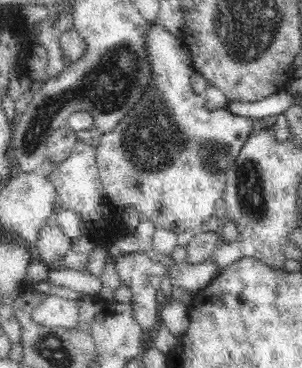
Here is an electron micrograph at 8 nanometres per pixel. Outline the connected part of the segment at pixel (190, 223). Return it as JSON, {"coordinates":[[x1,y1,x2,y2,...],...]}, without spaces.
{"coordinates":[[158,20,149,24,146,57,152,67,152,83,139,104,114,126,114,130,98,138,95,161,107,202,116,215,122,215,124,209,136,210,141,217,153,222,156,229,180,235,188,229,199,229,215,214,227,183,226,168,237,159,249,134,256,130,252,118,234,116,226,108,212,111,205,106,204,96,195,94,190,85,190,76,195,70,188,47,180,37,166,31]]}

